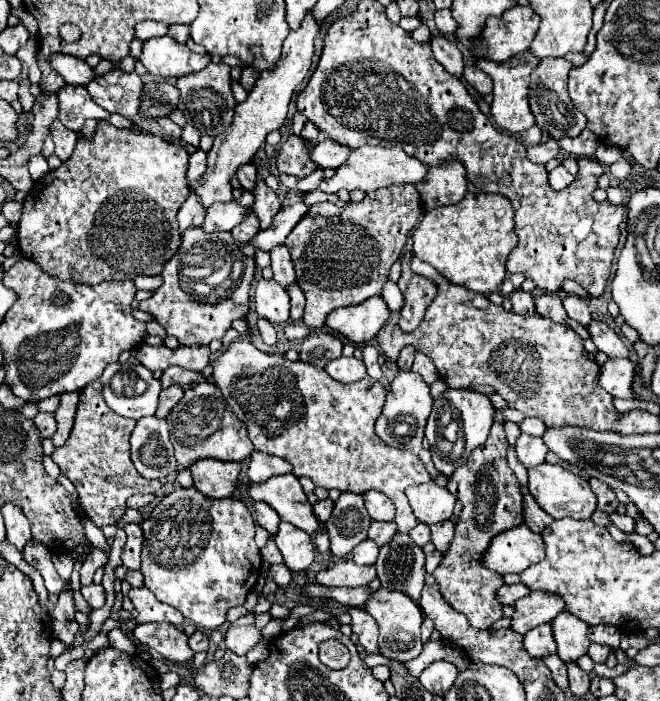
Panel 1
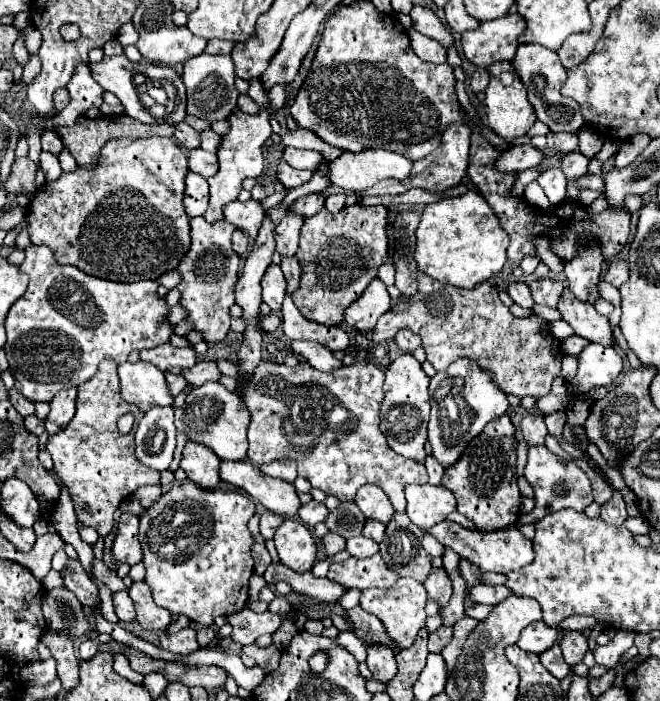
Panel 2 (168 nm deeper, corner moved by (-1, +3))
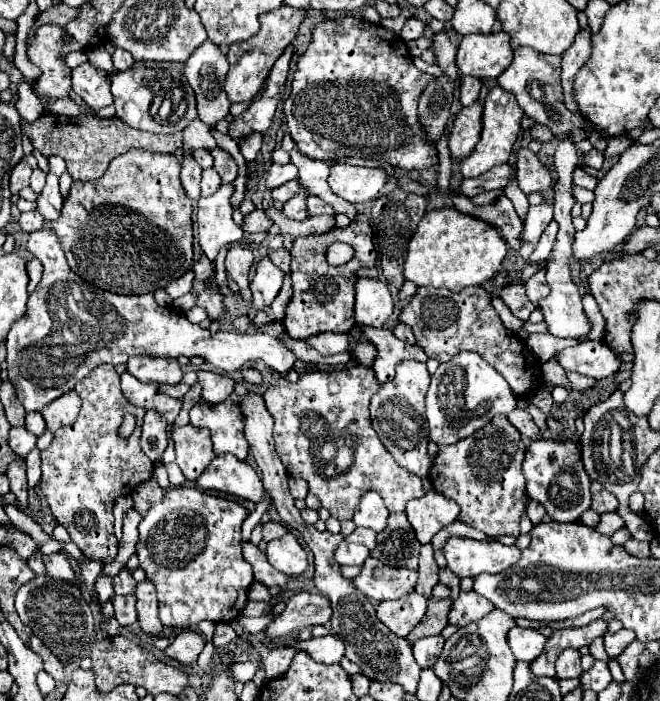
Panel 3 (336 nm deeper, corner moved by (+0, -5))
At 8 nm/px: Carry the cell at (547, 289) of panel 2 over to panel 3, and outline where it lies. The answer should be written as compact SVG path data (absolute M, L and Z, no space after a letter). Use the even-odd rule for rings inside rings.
M540 269L540 271L536 271L526 283L524 283L524 287L526 287L526 295L528 295L528 299L536 305L536 301L540 299L540 297L544 297L544 295L548 295L548 283L546 283L546 269Z

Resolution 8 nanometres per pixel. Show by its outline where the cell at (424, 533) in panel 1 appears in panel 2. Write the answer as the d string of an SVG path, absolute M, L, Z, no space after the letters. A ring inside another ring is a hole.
M441 521L439 525L427 529L425 533L433 535L441 545L449 545L459 557L473 561L481 571L495 571L495 573L509 573L517 571L525 565L529 565L535 559L533 551L533 541L527 539L517 527L515 529L501 529L501 531L489 531L489 533L479 533L465 529L459 523L453 521Z

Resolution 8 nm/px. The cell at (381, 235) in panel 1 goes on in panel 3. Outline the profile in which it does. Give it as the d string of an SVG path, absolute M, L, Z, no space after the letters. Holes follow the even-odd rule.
M358 215L358 221L350 223L346 229L330 229L324 235L310 235L310 237L300 237L294 241L292 247L292 285L294 285L294 295L290 303L286 305L286 317L282 321L286 333L294 339L308 339L318 333L348 333L356 321L354 321L354 283L356 283L356 269L360 267L374 267L376 263L376 251L372 243L372 227L368 223L366 215ZM334 241L344 241L354 247L354 257L352 261L332 267L326 261L326 249Z

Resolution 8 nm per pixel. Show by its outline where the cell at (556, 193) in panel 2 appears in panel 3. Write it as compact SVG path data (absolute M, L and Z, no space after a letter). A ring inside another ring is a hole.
M546 201L544 205L538 205L538 207L530 205L530 209L528 209L528 213L526 213L524 221L522 221L524 223L524 231L520 235L520 243L522 245L518 249L518 253L520 253L520 257L524 261L528 261L528 257L536 249L536 243L538 243L542 231L546 229L546 225L550 221L552 221L552 203L550 201Z

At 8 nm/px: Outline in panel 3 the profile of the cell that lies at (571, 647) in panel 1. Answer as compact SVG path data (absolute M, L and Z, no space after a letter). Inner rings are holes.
M566 649L556 659L556 679L570 679L580 677L580 653L574 649Z

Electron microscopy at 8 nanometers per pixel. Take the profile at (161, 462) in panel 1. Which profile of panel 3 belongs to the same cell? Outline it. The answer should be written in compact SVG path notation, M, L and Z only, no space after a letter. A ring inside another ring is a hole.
M148 409L142 425L142 451L150 457L150 461L158 461L168 445L168 423L156 409Z

